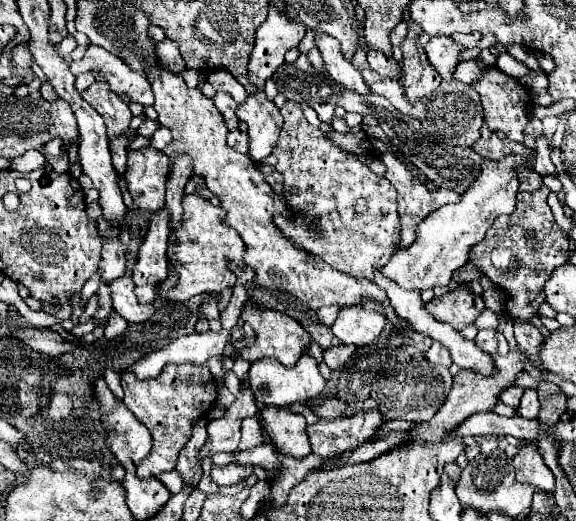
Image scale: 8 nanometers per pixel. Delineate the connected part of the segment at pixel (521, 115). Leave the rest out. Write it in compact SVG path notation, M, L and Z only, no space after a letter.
M487 66L483 76L477 78L475 82L471 82L471 86L481 94L481 102L483 102L483 112L485 112L485 122L489 126L489 130L503 134L507 140L513 142L523 142L523 132L525 132L525 124L531 118L529 106L531 106L531 94L527 90L527 86L523 86L519 80L507 76L495 68L495 66Z

